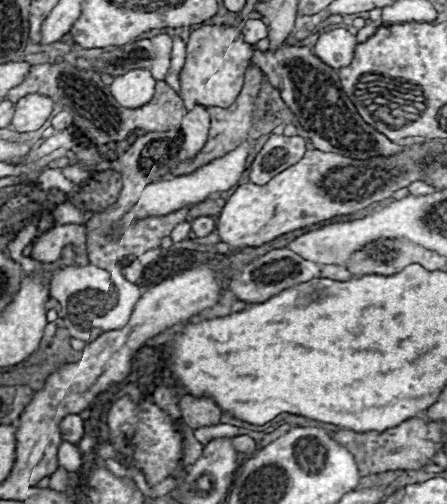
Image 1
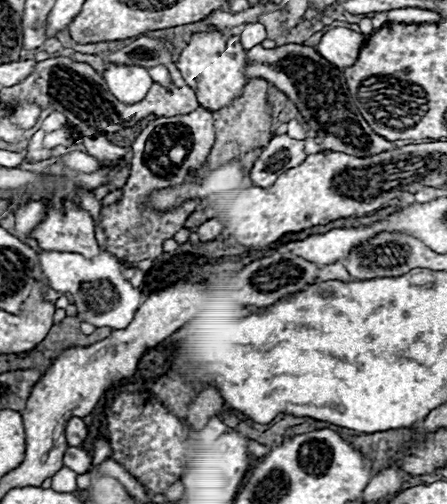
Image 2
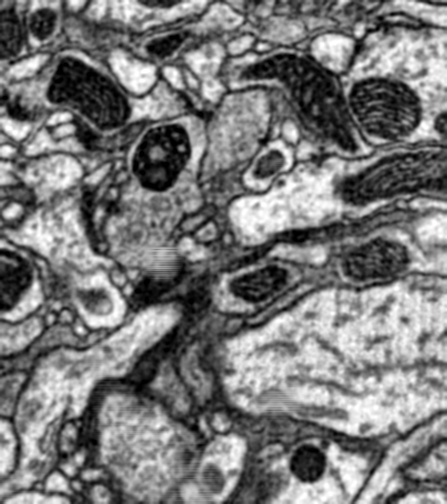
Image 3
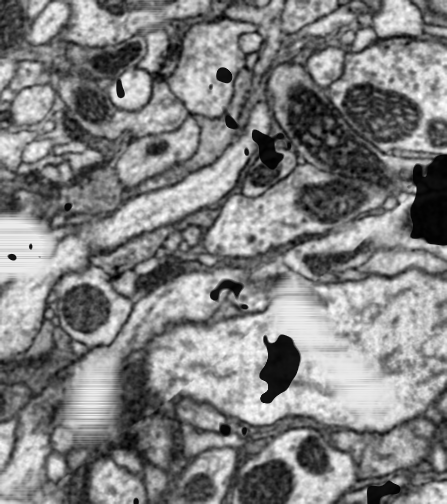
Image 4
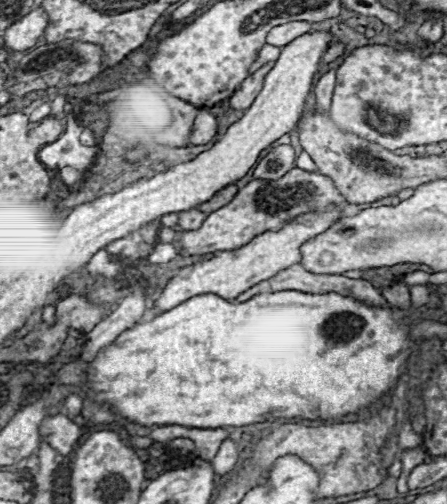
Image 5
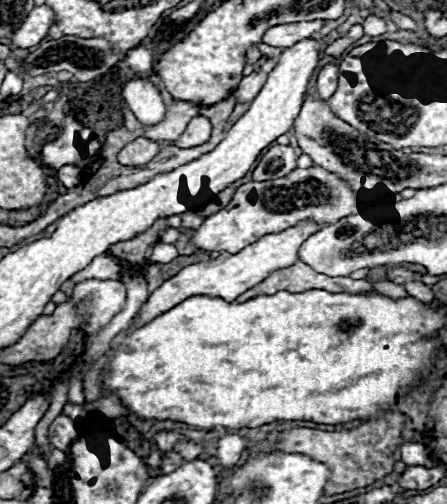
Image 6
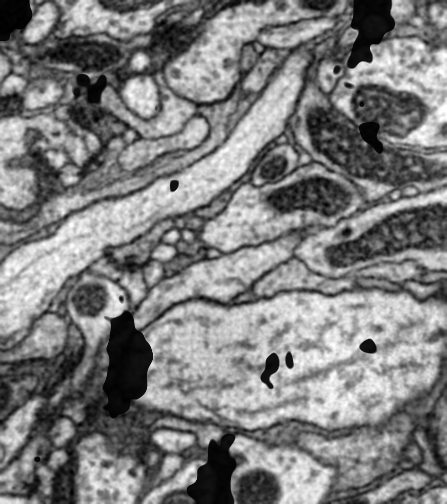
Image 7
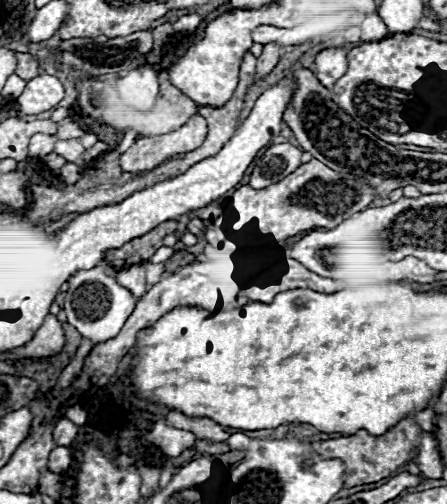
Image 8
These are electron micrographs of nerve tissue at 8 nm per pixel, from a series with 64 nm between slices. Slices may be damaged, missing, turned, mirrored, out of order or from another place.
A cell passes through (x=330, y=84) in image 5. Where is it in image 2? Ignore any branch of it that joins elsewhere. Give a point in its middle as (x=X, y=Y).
(x=340, y=47)

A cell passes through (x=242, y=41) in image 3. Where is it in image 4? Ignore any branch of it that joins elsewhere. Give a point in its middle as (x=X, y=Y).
(x=250, y=43)

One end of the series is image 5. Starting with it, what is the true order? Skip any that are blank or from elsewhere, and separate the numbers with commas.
5, 6, 7, 8, 4, 1, 2, 3

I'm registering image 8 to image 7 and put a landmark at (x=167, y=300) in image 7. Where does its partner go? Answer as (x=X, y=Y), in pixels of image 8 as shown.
(x=167, y=300)

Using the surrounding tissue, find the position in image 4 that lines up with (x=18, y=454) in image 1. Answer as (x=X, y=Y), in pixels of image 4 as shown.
(x=15, y=453)

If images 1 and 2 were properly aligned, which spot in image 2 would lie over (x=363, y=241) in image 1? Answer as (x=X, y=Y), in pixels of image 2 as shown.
(x=367, y=243)

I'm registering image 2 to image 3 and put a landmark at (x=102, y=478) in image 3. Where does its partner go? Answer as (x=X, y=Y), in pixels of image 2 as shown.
(x=109, y=473)

